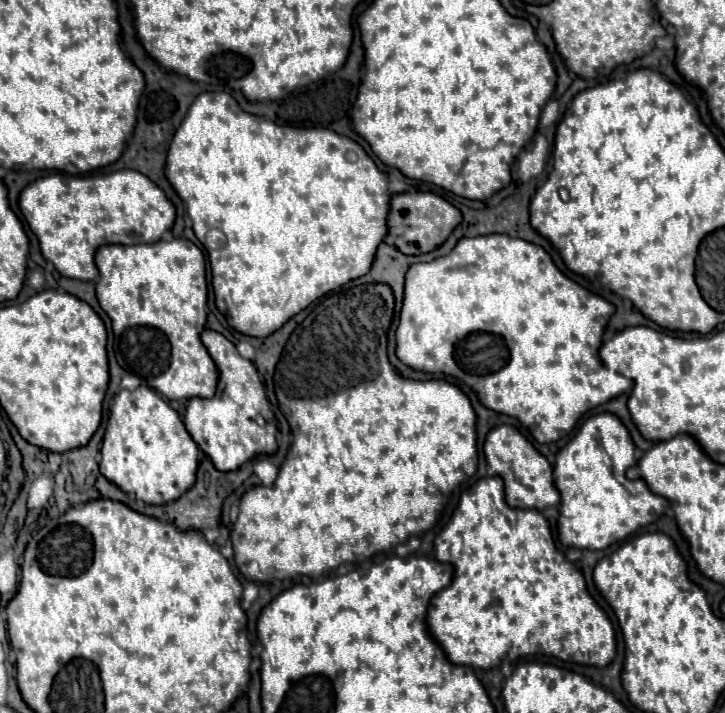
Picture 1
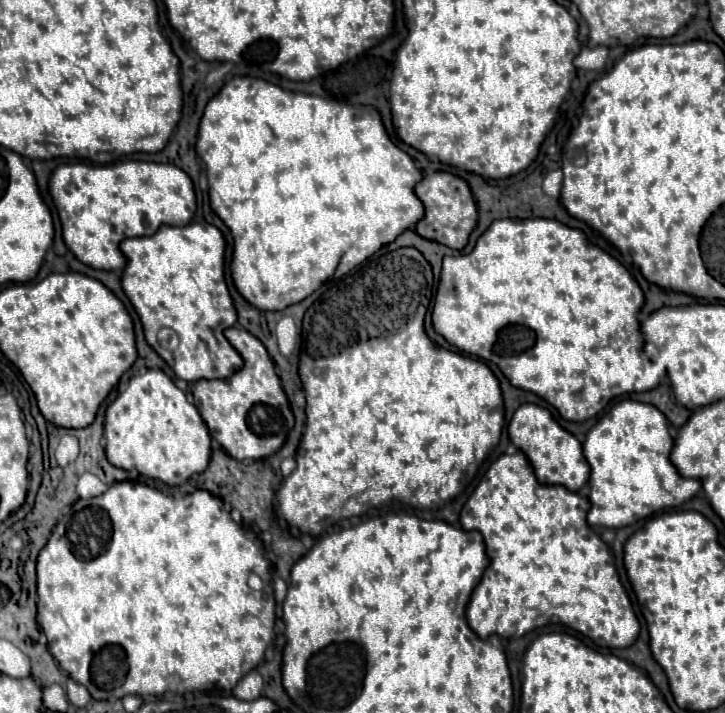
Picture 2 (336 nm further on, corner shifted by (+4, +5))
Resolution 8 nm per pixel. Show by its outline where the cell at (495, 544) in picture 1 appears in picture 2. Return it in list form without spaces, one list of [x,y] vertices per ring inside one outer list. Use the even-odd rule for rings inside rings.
[[[524,453],[502,455],[492,463],[460,513],[462,529],[482,533],[486,555],[490,559],[490,565],[484,569],[484,575],[466,605],[468,625],[480,639],[488,639],[490,635],[516,639],[534,629],[538,621],[546,621],[572,627],[598,647],[614,649],[634,643],[640,623],[618,579],[608,545],[586,523],[588,507],[590,503],[586,497],[580,497],[566,487],[540,485]]]

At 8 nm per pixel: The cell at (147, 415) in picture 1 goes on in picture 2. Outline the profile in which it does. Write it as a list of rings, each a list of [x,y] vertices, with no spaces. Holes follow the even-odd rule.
[[[150,369],[144,375],[130,379],[126,391],[122,391],[106,409],[104,437],[106,457],[112,465],[126,471],[138,469],[140,475],[158,479],[170,487],[178,487],[192,475],[202,473],[208,467],[210,459],[210,435],[198,409],[192,403],[188,403],[184,391],[180,391],[162,369]]]

